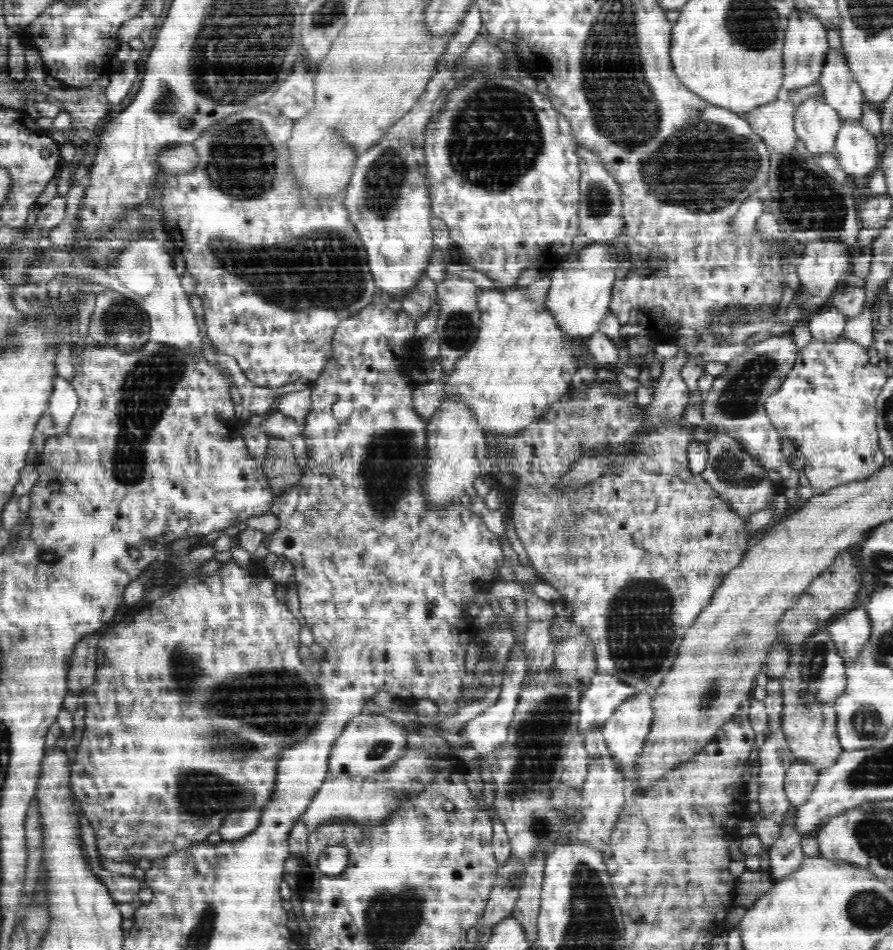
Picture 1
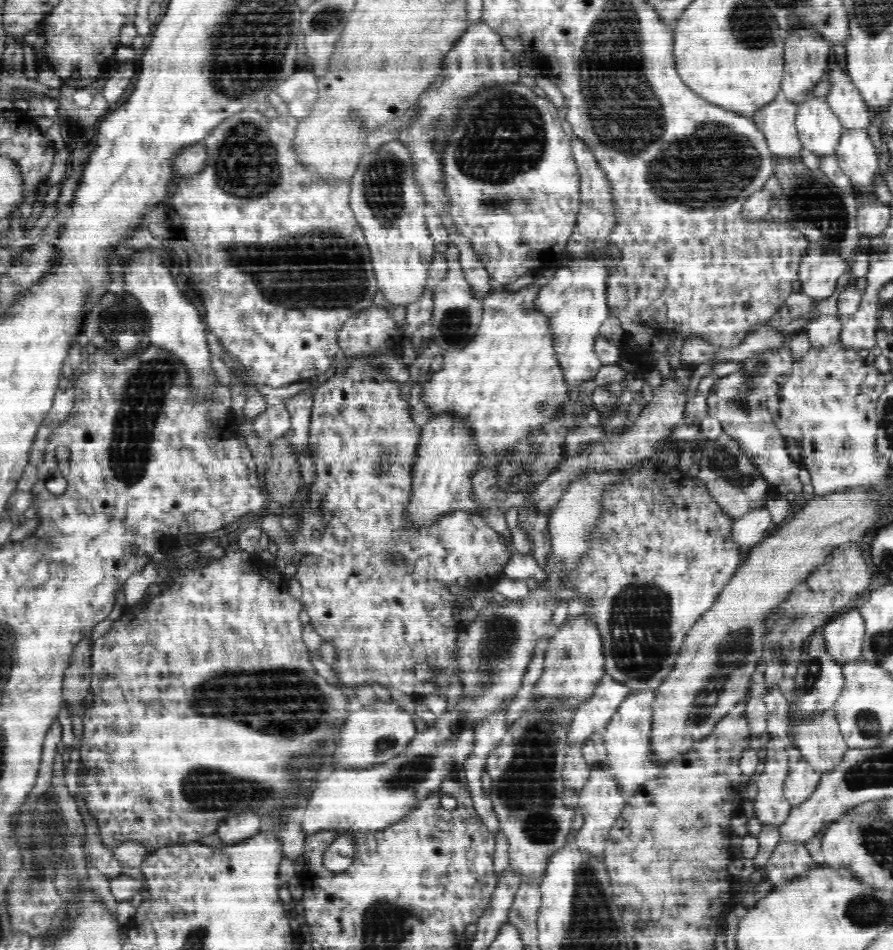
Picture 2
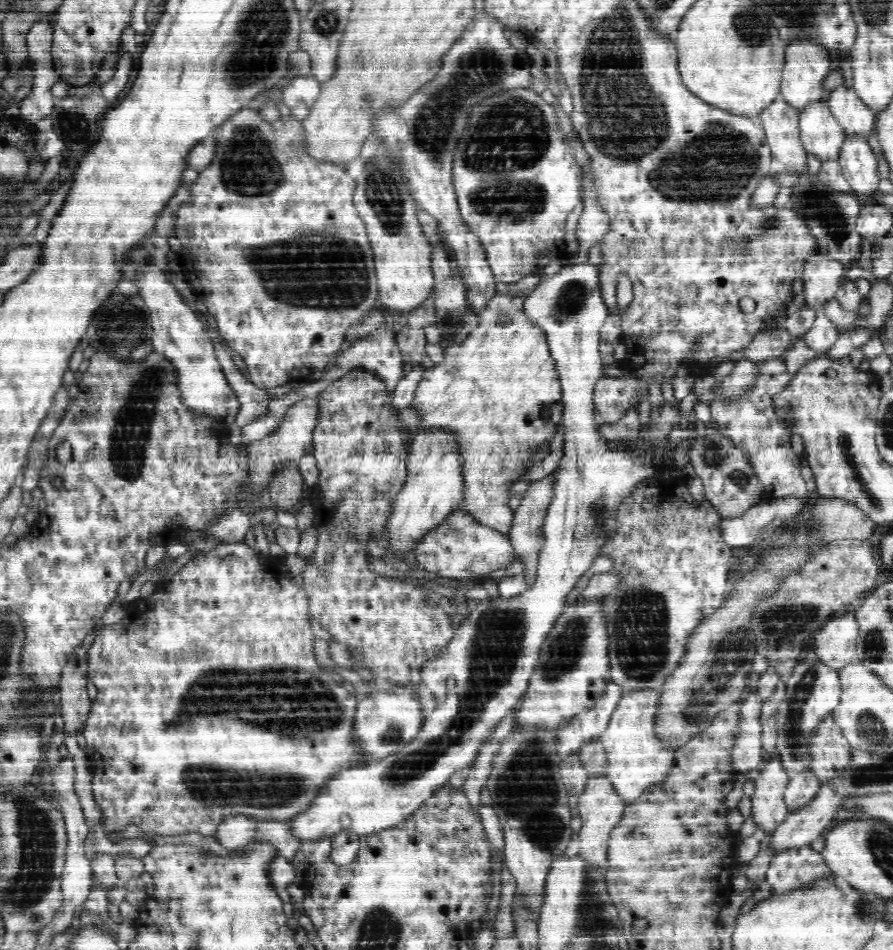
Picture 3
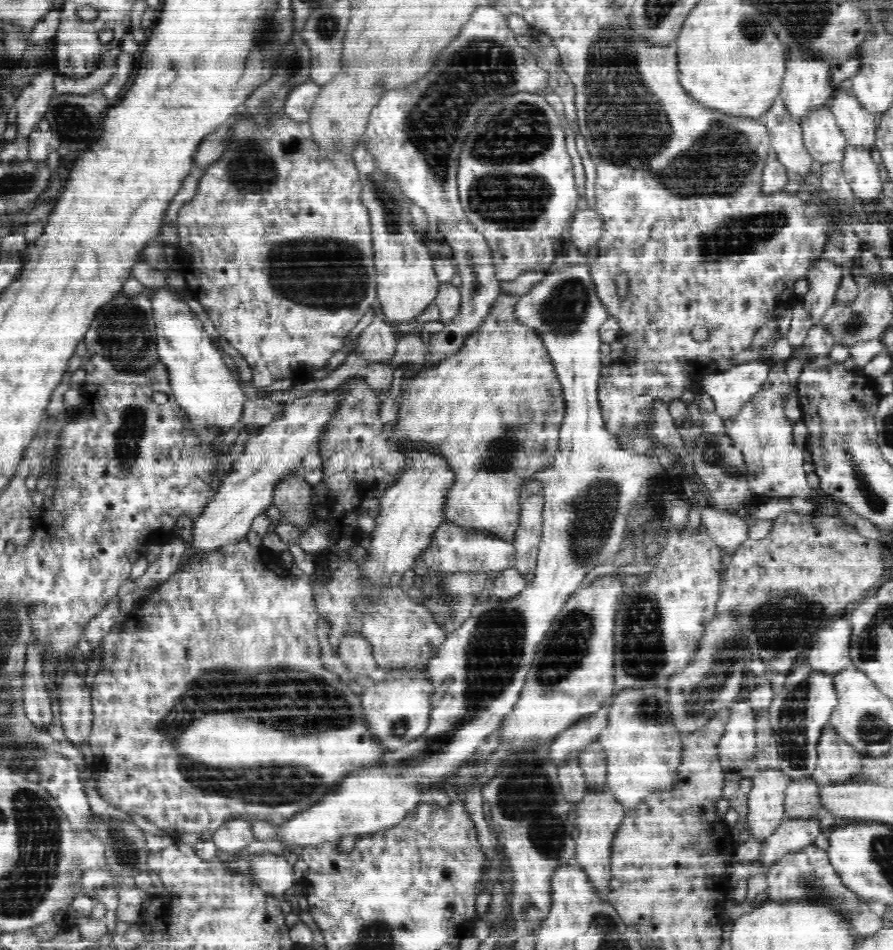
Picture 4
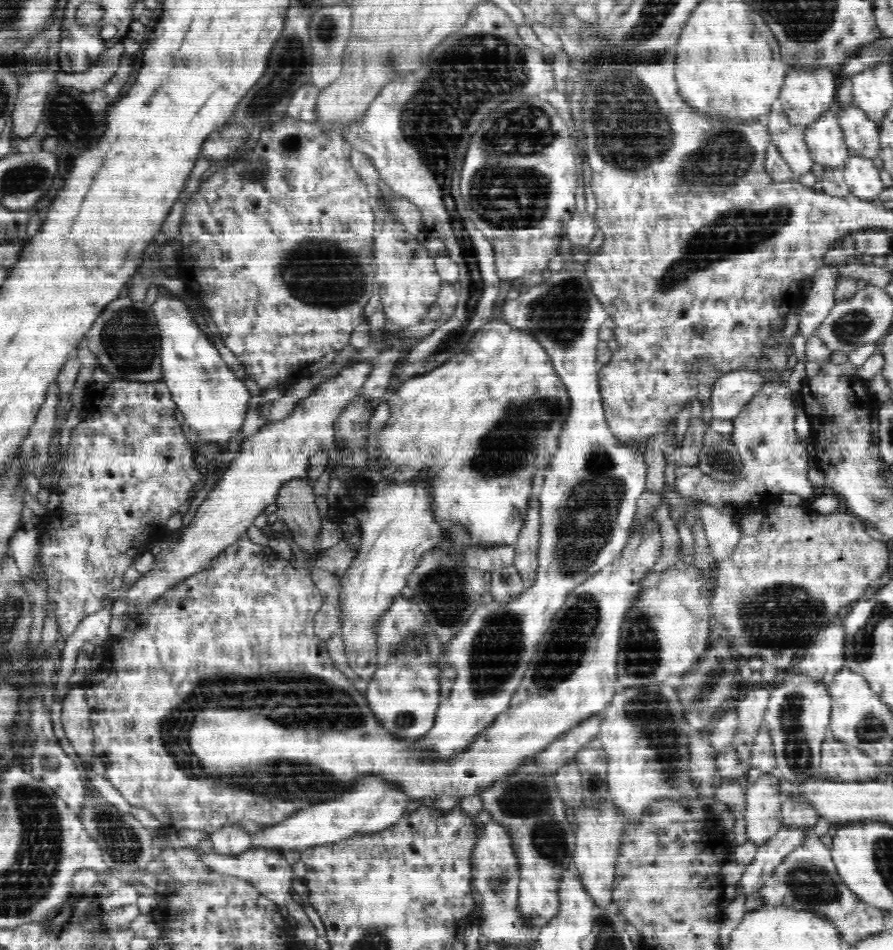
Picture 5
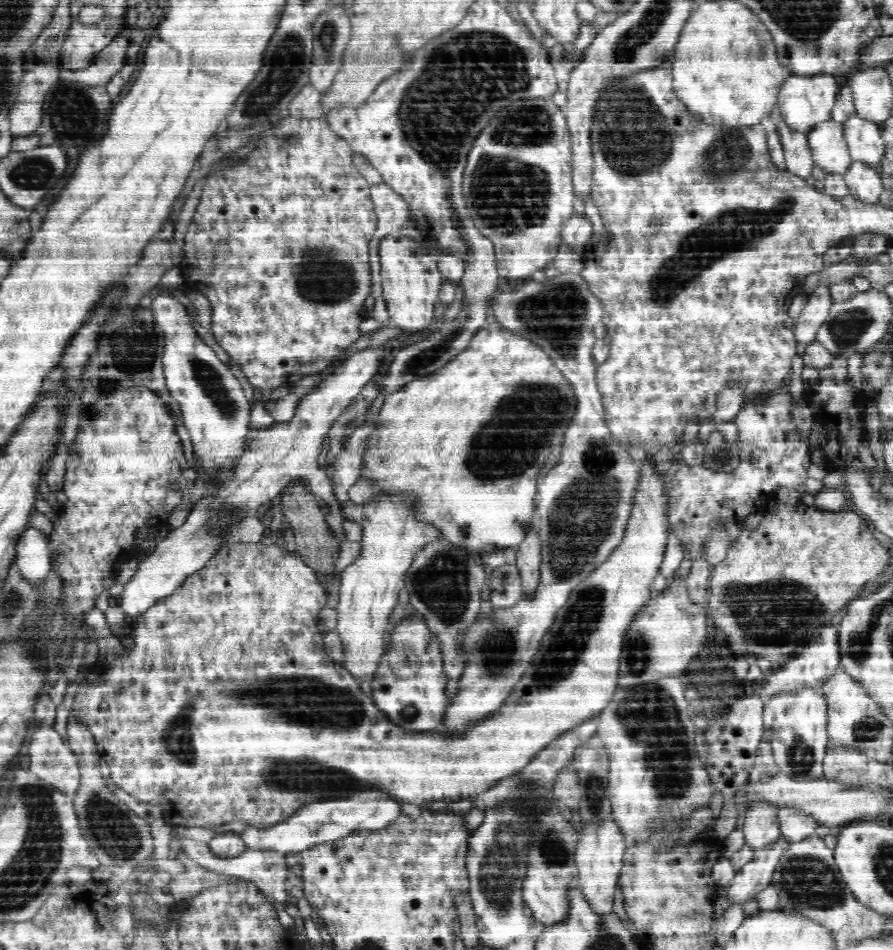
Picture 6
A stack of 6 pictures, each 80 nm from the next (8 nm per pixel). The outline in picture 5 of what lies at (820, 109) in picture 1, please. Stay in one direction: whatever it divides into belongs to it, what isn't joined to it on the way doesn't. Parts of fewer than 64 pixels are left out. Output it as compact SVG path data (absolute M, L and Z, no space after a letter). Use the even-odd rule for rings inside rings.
M828 111L806 126L804 138L814 162L824 167L844 168L850 153L837 114Z

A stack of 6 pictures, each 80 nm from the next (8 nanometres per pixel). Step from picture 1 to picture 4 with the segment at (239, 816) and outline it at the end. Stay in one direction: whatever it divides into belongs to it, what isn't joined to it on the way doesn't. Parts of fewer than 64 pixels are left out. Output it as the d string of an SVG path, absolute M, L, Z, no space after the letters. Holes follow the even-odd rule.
M246 819L229 820L208 837L213 839L219 851L231 854L240 852L255 840L252 822Z

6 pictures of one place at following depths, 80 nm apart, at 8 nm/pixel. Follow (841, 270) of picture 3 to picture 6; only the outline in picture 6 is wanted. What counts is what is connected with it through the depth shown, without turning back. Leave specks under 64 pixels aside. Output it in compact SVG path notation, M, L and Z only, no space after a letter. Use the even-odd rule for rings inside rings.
M820 285L808 295L805 307L794 320L792 330L796 343L808 346L816 341L818 329L828 318L832 303L830 286L828 285Z

